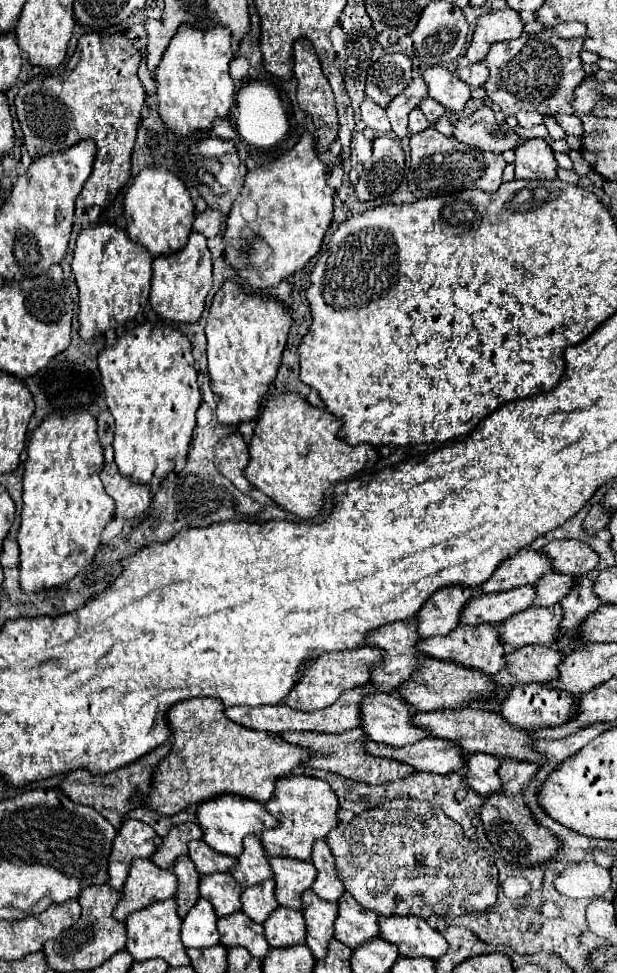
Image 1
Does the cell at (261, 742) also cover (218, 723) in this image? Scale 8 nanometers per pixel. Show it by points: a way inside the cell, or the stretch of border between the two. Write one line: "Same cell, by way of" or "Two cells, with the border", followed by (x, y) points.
Same cell, by way of (236, 754)

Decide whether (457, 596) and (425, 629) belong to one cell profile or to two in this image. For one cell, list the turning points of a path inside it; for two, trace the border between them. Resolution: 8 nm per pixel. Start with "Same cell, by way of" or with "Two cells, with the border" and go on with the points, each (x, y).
Same cell, by way of (442, 624)

